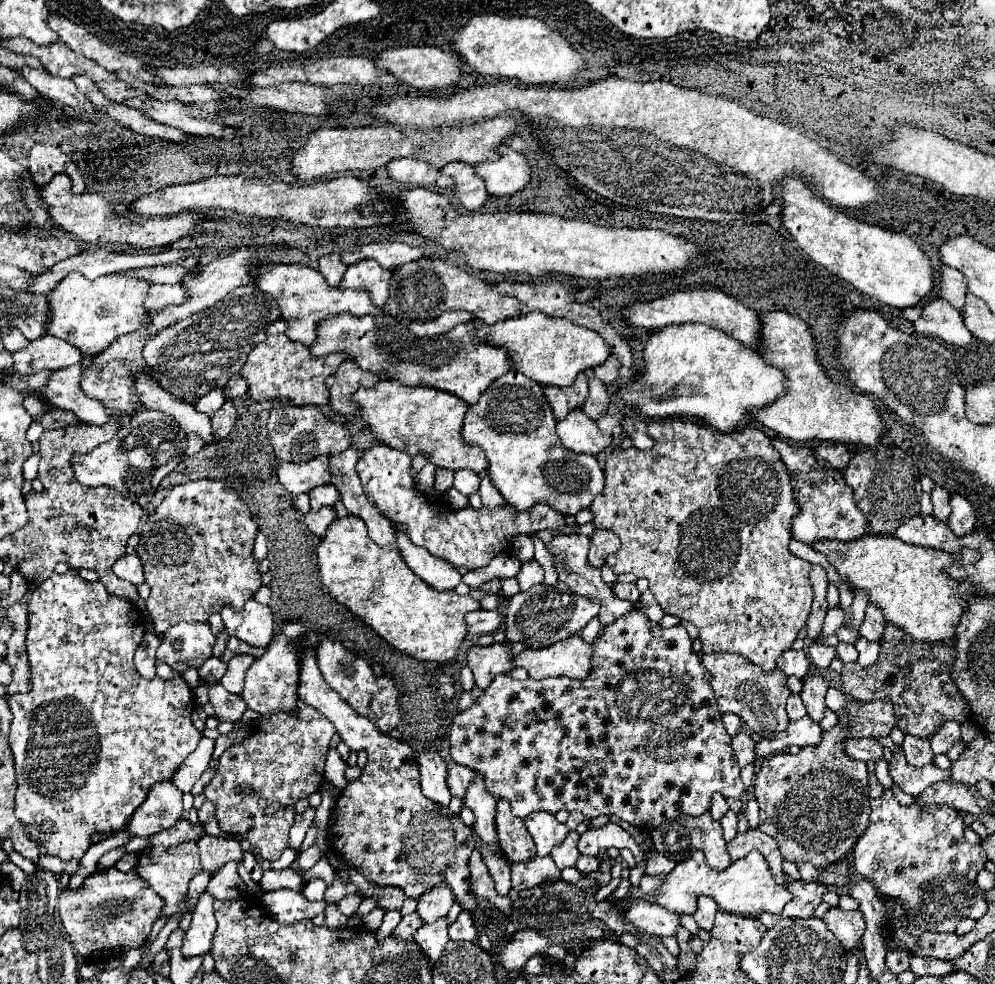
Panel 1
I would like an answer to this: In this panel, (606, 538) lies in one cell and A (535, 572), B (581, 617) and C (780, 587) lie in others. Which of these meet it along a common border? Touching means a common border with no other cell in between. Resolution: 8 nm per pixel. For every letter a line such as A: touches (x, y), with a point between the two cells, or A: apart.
A: apart
B: apart
C: touches (615, 536)

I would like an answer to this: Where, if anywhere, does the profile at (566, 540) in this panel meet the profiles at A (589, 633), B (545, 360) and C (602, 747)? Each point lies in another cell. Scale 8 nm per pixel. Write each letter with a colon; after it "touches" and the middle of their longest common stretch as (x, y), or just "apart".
A: touches (600, 621)
B: apart
C: touches (619, 617)

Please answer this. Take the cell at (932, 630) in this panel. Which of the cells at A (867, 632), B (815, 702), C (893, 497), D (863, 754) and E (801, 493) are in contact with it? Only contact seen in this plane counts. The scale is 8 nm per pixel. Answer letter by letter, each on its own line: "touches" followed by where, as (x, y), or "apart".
A: touches (881, 611)
B: apart
C: touches (880, 534)
D: apart
E: touches (837, 539)

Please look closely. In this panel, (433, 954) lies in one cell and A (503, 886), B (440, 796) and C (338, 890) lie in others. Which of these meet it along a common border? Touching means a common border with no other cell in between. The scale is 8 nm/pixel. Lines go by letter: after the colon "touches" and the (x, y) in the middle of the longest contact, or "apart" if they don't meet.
A: apart
B: apart
C: apart

